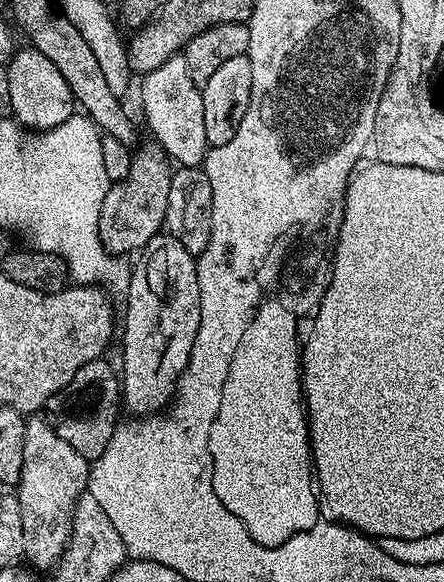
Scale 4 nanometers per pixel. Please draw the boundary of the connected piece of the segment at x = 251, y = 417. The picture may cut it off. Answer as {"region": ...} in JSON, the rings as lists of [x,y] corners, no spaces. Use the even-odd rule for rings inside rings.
{"region":[[[263,301],[244,328],[244,336],[240,336],[240,344],[236,344],[236,356],[232,356],[228,380],[224,380],[220,412],[216,412],[208,448],[216,496],[220,496],[220,504],[244,524],[256,544],[279,546],[292,536],[305,534],[319,525],[320,494],[312,469],[310,428],[302,392],[300,334],[298,338],[298,322],[284,303]]]}

